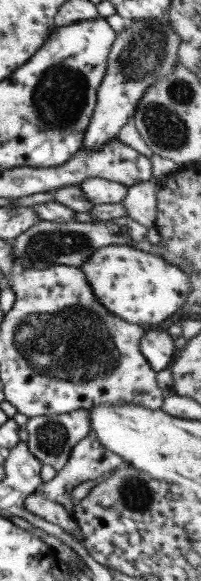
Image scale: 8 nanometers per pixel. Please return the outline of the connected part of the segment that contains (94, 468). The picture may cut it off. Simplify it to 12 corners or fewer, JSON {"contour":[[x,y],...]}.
{"contour":[[90,432],[71,449],[54,479],[38,490],[72,516],[70,493],[123,460]]}

